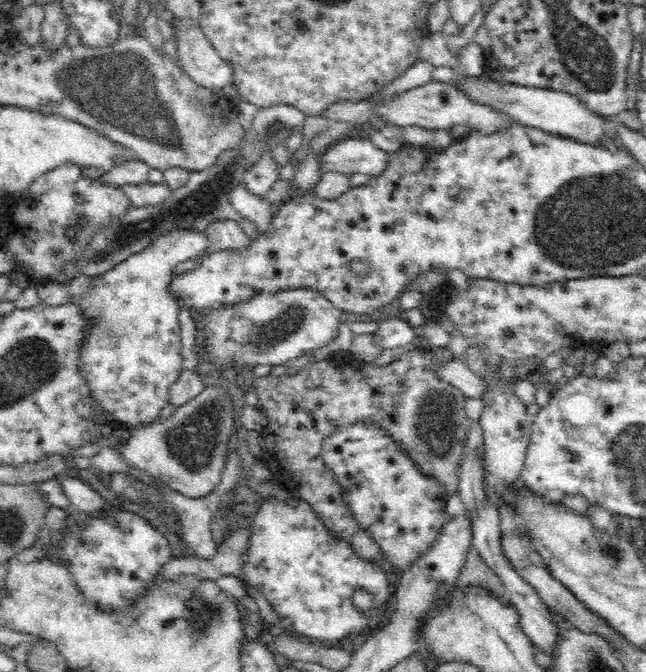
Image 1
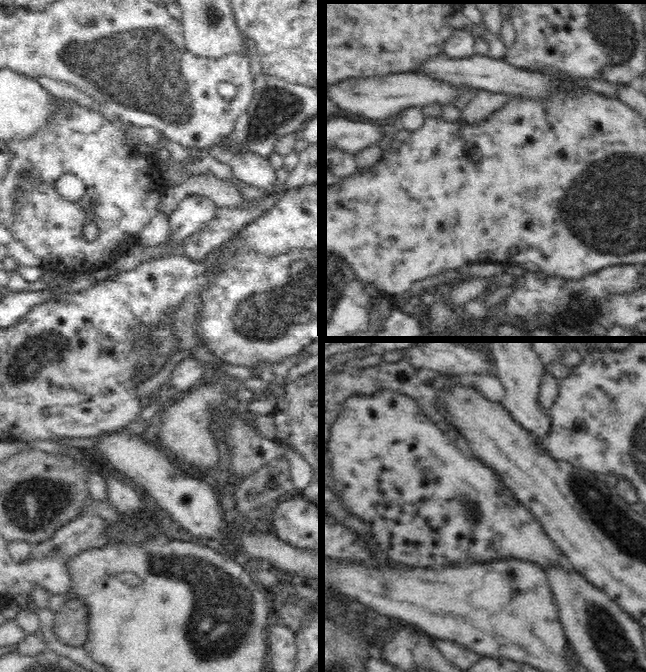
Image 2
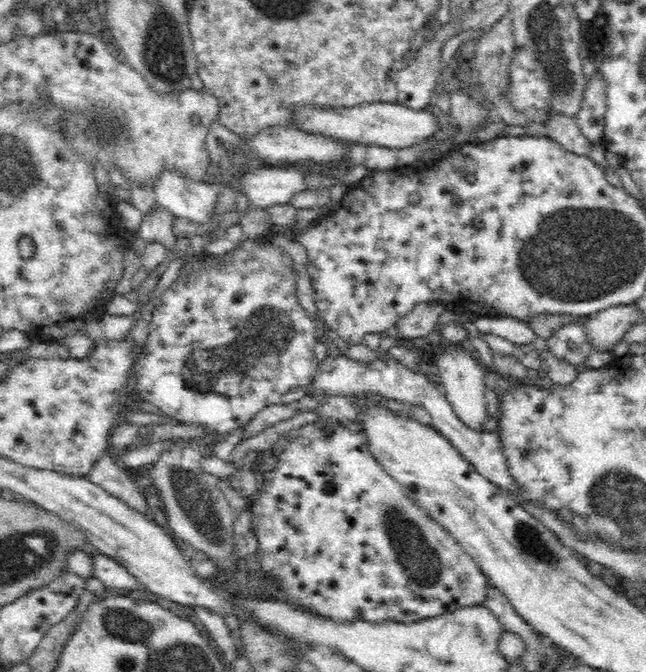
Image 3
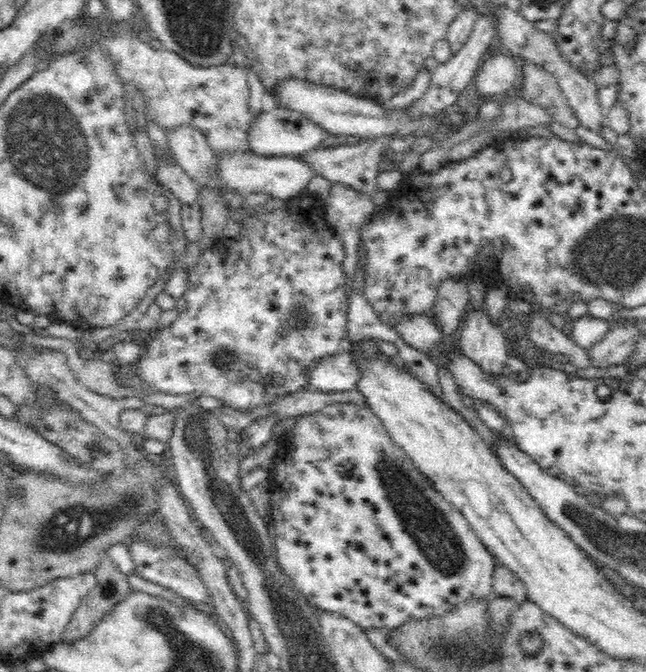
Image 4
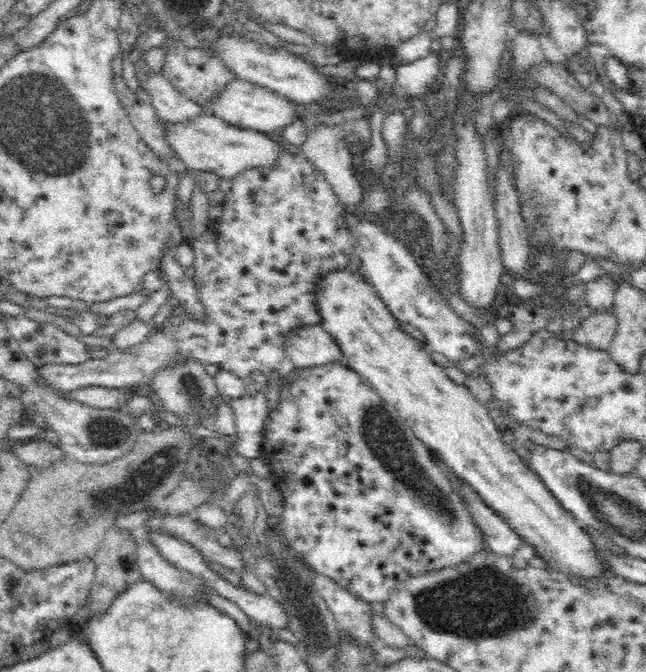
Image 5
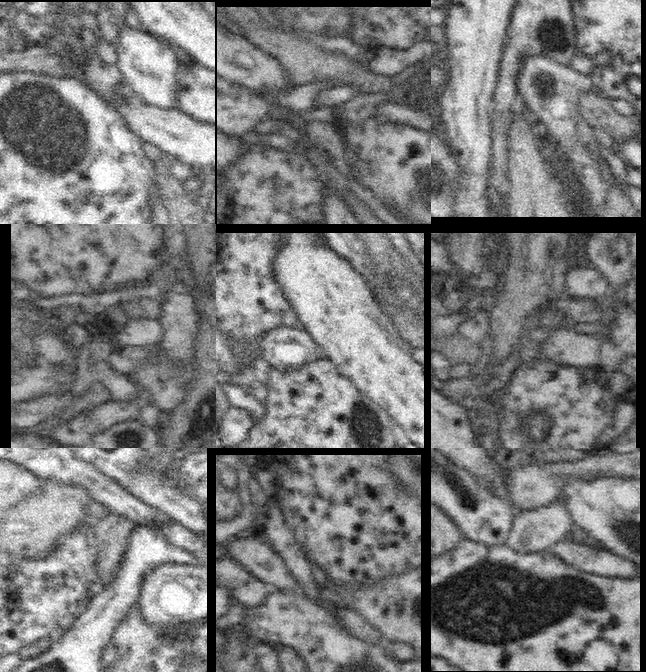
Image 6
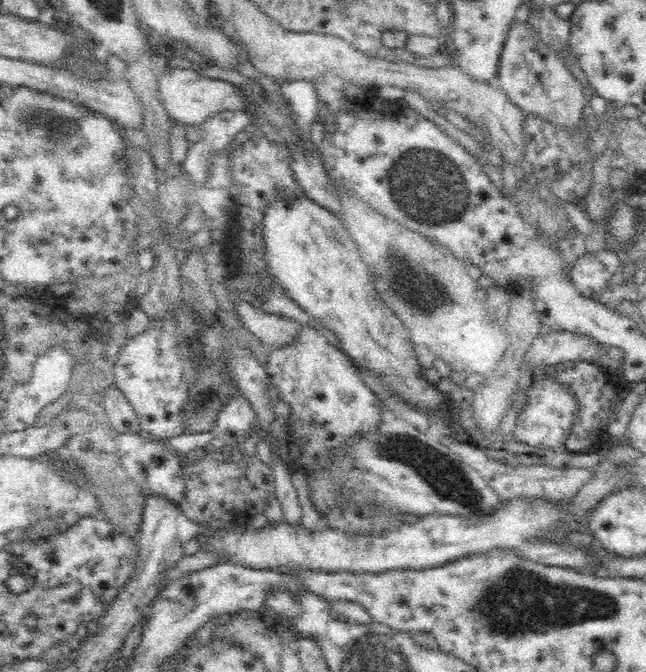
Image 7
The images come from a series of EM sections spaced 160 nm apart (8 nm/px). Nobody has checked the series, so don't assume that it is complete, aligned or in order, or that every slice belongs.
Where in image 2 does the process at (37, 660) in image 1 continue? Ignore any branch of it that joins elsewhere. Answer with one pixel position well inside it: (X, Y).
(72, 623)

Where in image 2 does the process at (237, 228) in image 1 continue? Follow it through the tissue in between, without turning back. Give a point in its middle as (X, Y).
(221, 194)

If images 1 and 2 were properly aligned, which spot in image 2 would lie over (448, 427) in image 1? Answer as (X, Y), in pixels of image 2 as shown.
(472, 412)

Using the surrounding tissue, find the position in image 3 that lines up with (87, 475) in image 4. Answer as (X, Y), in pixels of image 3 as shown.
(63, 492)

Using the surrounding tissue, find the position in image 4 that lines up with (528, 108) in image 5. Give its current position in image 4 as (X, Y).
(535, 138)

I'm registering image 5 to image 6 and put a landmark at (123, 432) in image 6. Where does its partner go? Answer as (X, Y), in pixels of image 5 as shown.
(113, 432)

